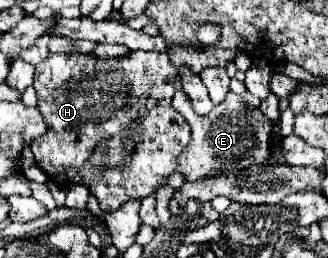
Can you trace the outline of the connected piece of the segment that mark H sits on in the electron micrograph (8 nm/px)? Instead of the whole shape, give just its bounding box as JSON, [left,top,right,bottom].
[31,51,191,211]

